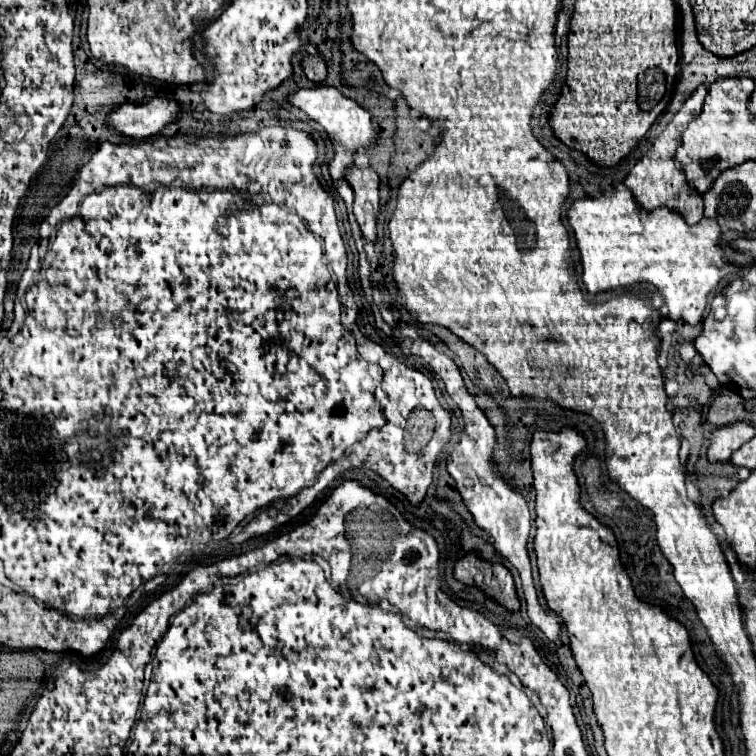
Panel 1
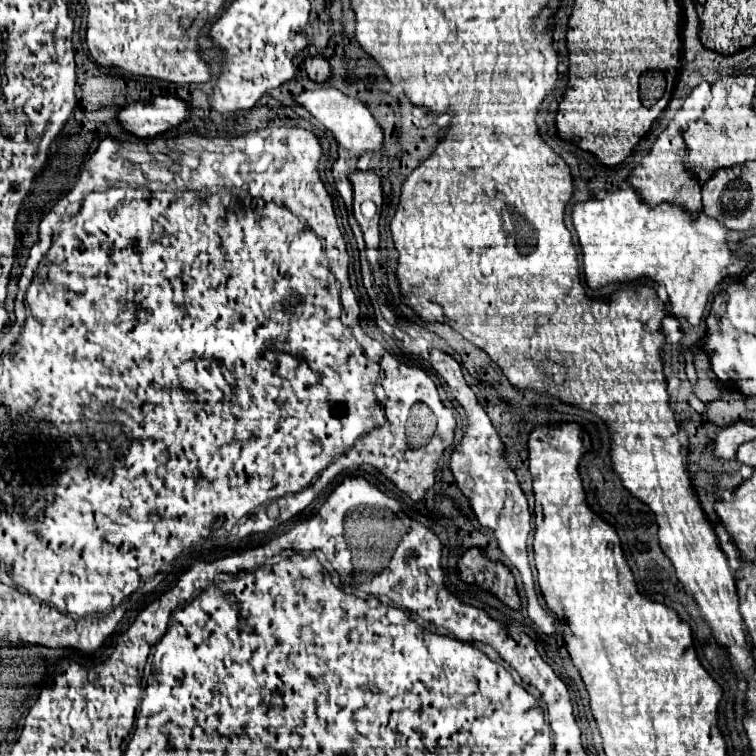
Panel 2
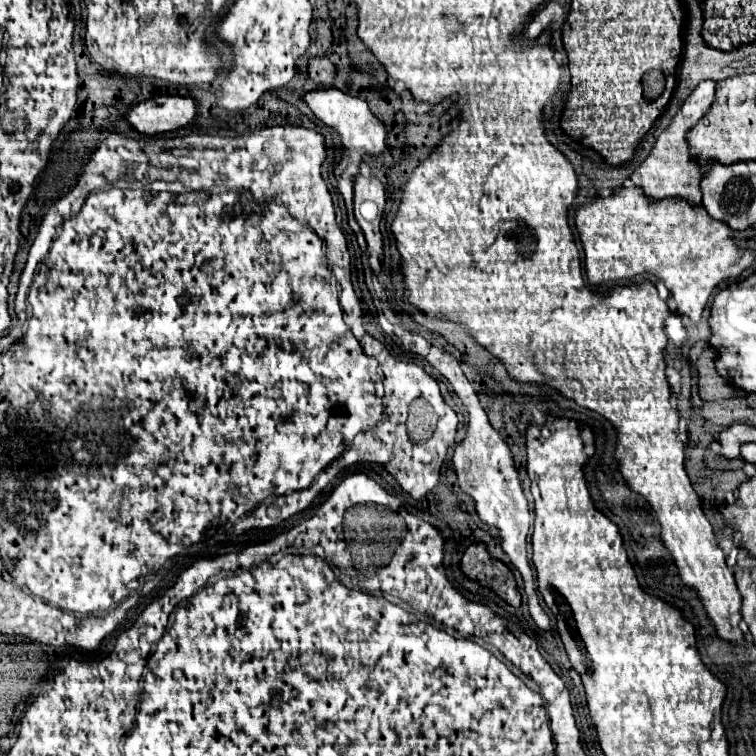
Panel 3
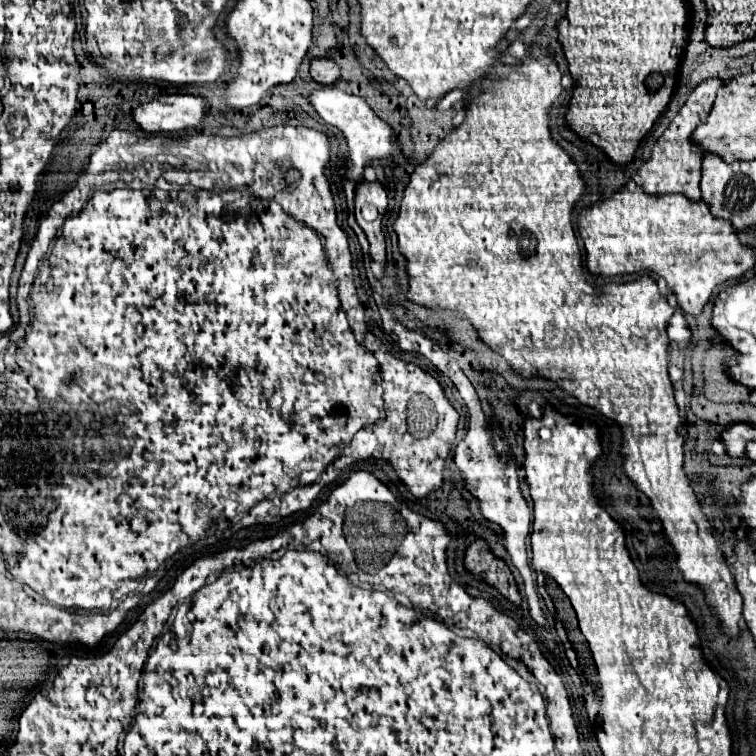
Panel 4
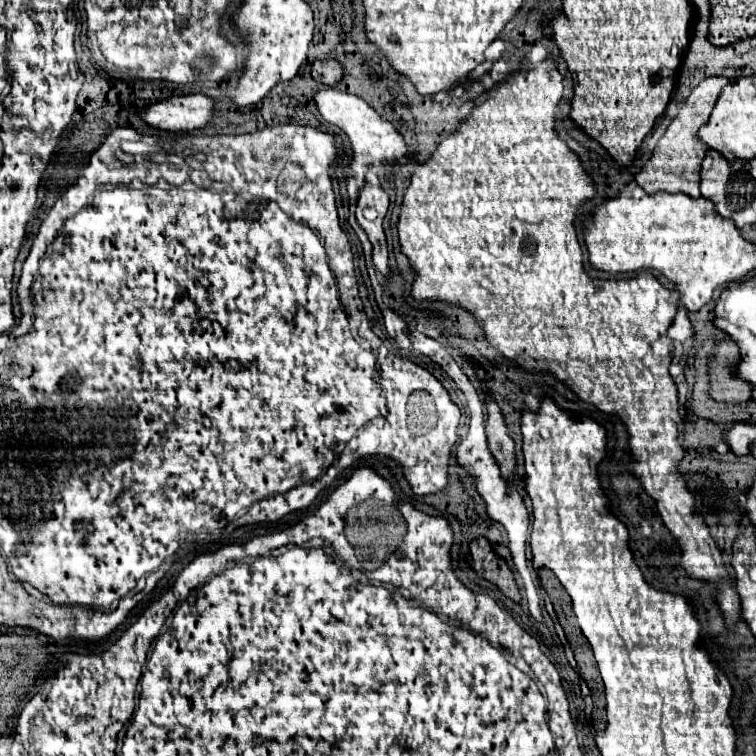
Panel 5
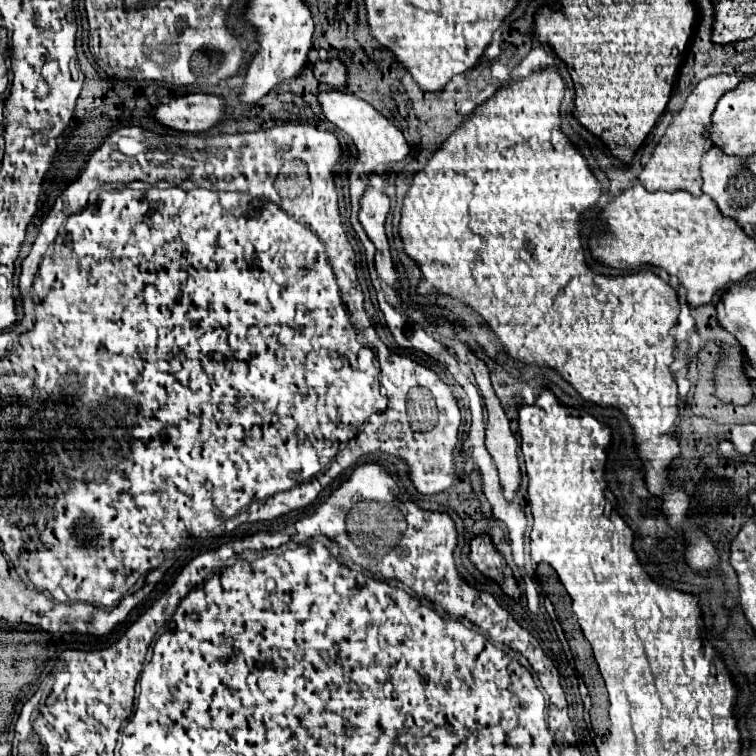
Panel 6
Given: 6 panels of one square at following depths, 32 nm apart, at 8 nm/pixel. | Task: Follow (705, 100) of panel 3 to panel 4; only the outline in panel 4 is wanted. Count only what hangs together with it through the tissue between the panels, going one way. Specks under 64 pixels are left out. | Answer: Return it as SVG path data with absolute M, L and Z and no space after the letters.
M708 78L704 82L700 82L692 94L688 96L686 104L680 108L680 112L676 114L676 118L670 122L670 126L666 128L666 132L658 138L650 158L636 170L636 174L632 174L632 180L644 188L644 192L652 194L652 196L664 196L664 194L682 194L688 200L700 200L700 168L702 168L702 150L694 150L692 146L692 132L696 130L696 126L706 120L708 112L712 110L714 98L718 88L724 82L718 78Z

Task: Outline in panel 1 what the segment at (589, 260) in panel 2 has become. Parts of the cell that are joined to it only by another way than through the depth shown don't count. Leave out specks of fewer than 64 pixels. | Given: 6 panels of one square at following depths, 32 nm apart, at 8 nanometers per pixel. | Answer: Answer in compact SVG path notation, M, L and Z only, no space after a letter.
M616 186L614 190L598 198L574 200L566 216L574 230L576 246L580 250L582 284L588 294L600 294L600 292L610 292L616 288L634 288L638 284L650 284L664 298L664 304L668 308L666 318L674 322L684 320L686 324L692 324L692 326L700 324L706 302L708 302L708 294L718 286L718 280L740 270L738 266L726 264L722 260L722 248L718 244L720 226L716 220L702 218L698 224L688 226L678 212L672 212L668 208L656 208L652 212L644 212L638 208L632 192L624 186Z

